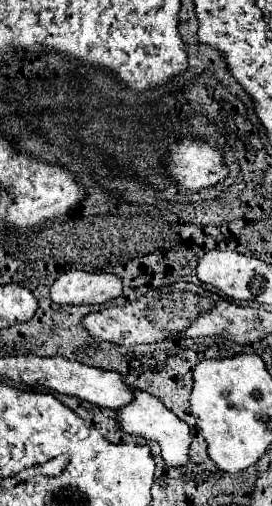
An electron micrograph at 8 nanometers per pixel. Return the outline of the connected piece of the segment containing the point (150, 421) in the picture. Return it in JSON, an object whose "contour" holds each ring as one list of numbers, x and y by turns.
{"contour":[[130,387,130,389,134,393,134,399,116,411,116,415,118,415,116,421,118,421,120,429,124,429,126,433,132,433,132,435,140,435,144,439,156,441,162,447,162,457,164,457,166,465,176,467,176,465,188,463,188,447,192,441,190,427,180,417,176,417,170,409,166,409,162,405,162,401,158,401,150,393,134,389,134,387]]}

